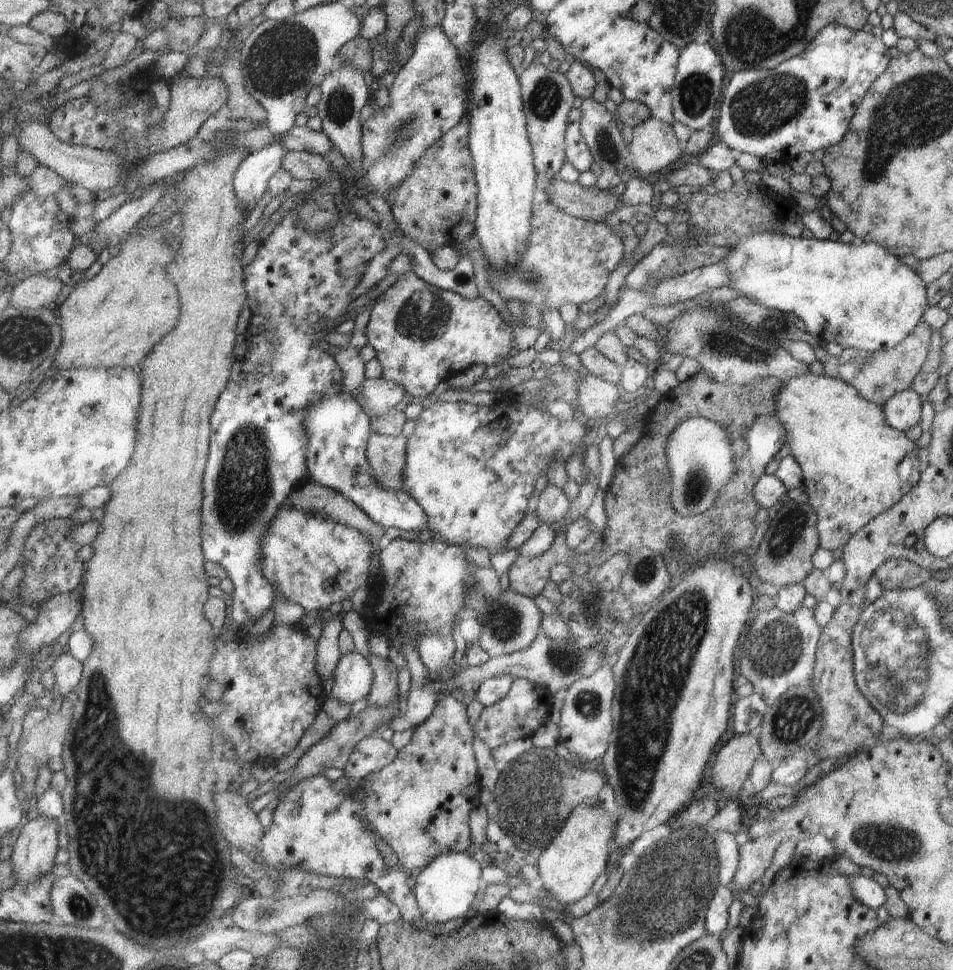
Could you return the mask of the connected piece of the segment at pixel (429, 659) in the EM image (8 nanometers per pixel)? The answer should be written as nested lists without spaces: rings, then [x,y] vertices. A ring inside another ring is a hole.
[[[452,630],[446,634],[428,634],[420,642],[420,652],[426,666],[431,670],[436,680],[440,679],[441,668],[454,666],[454,656],[456,656],[456,640]]]

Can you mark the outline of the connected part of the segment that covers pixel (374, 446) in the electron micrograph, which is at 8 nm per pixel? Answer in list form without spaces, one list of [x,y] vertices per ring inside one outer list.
[[[373,432],[369,459],[377,482],[386,490],[404,489],[404,468],[408,464],[409,438],[404,435],[384,436]]]

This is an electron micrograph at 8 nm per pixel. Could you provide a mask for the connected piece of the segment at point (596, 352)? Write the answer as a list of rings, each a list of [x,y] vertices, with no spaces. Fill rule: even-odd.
[[[596,347],[585,350],[580,354],[583,364],[591,374],[599,376],[603,384],[608,384],[614,390],[620,391],[622,386],[622,368],[611,358],[608,358]]]

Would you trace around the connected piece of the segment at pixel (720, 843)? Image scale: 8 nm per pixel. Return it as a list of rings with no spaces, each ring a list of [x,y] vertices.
[[[721,831],[714,834],[714,848],[719,861],[719,884],[731,887],[734,874],[738,872],[741,847],[738,846],[734,835]]]

